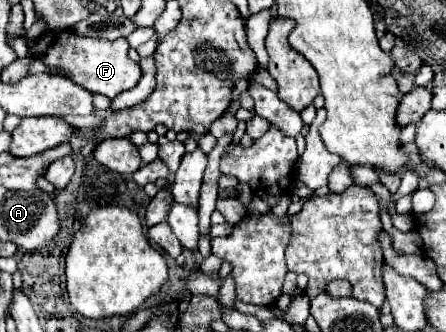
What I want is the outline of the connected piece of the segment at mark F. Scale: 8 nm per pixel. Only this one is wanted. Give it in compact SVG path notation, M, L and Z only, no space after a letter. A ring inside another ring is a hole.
M70 29L64 31L46 31L44 37L32 43L30 53L38 59L42 59L46 65L54 69L62 69L66 77L70 77L74 83L84 87L90 93L100 93L110 99L114 99L118 93L132 89L140 81L140 65L128 57L128 41L116 39L90 39L90 37L76 37Z

